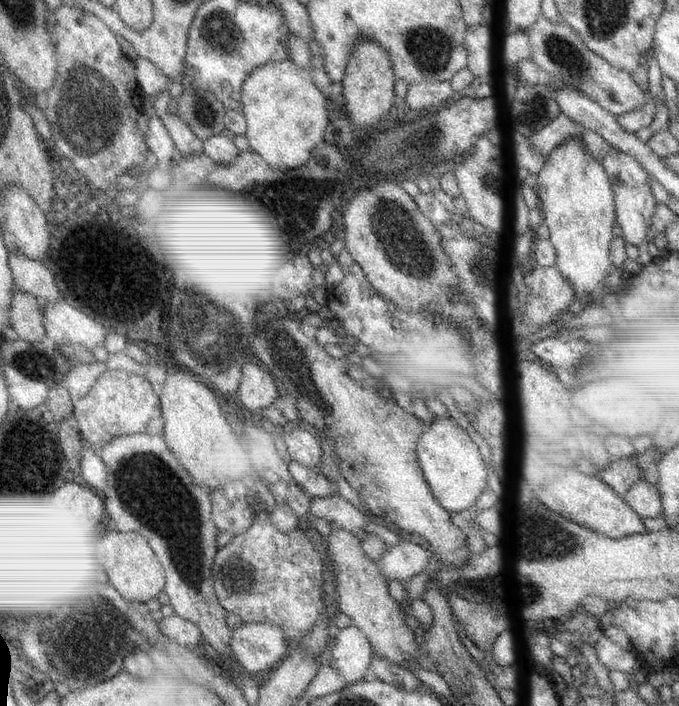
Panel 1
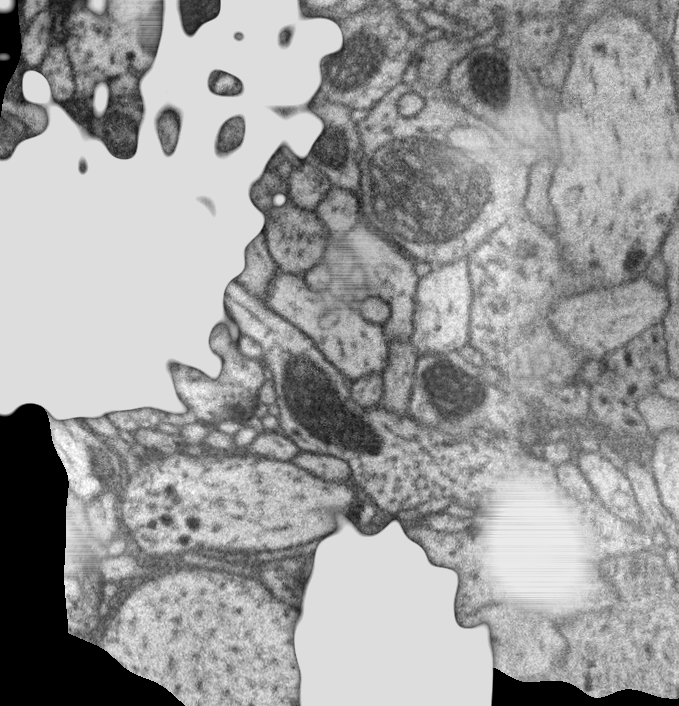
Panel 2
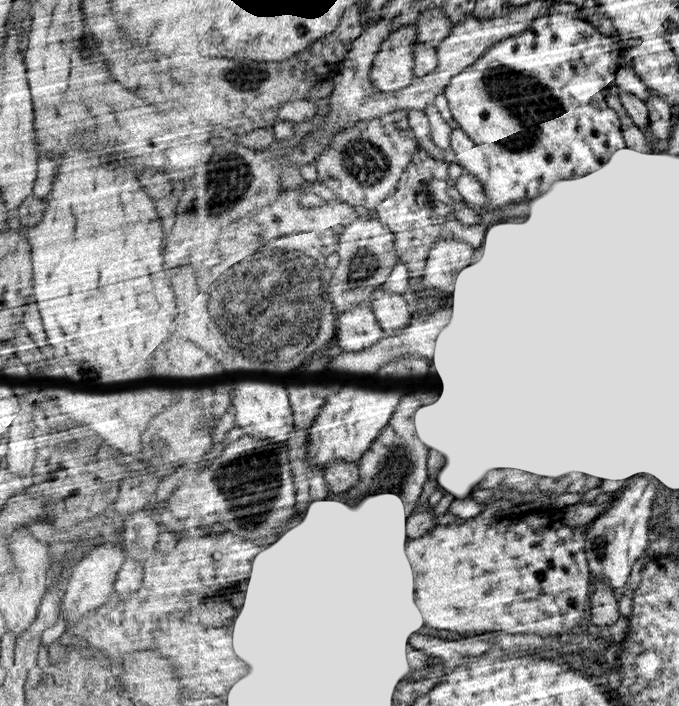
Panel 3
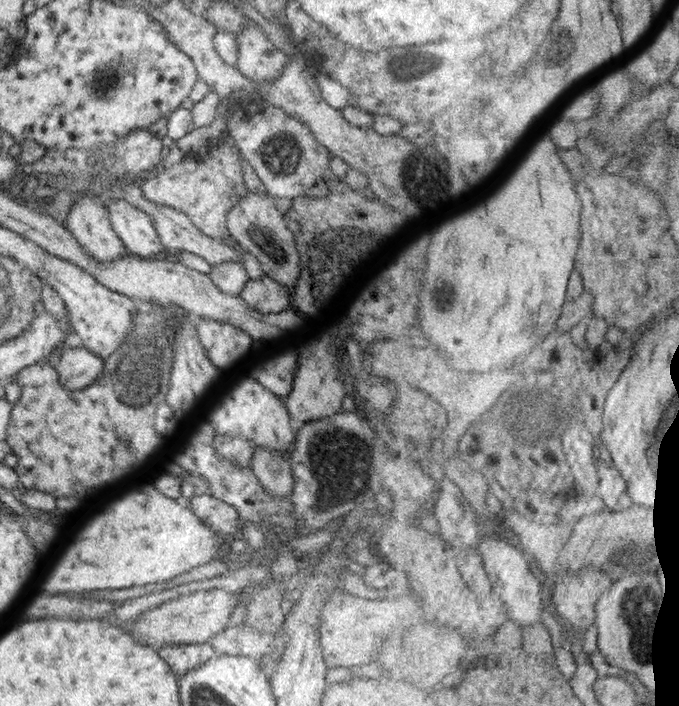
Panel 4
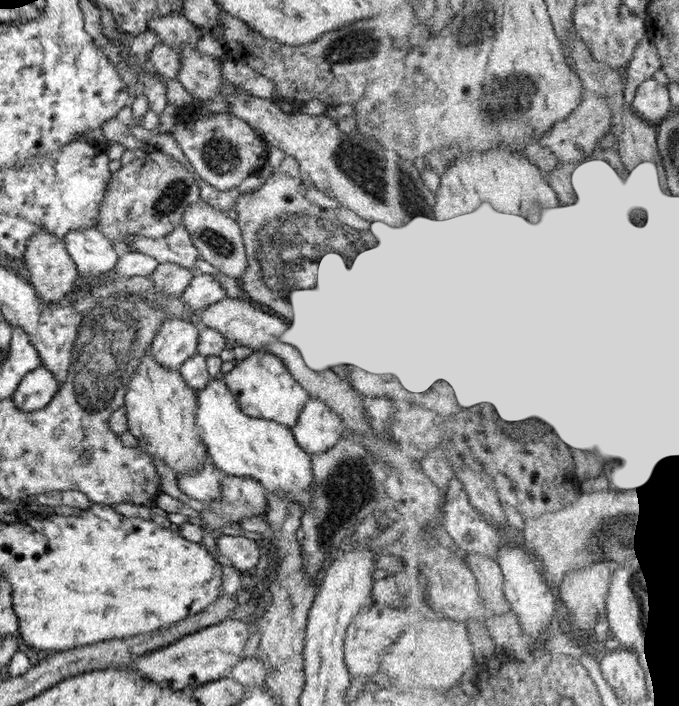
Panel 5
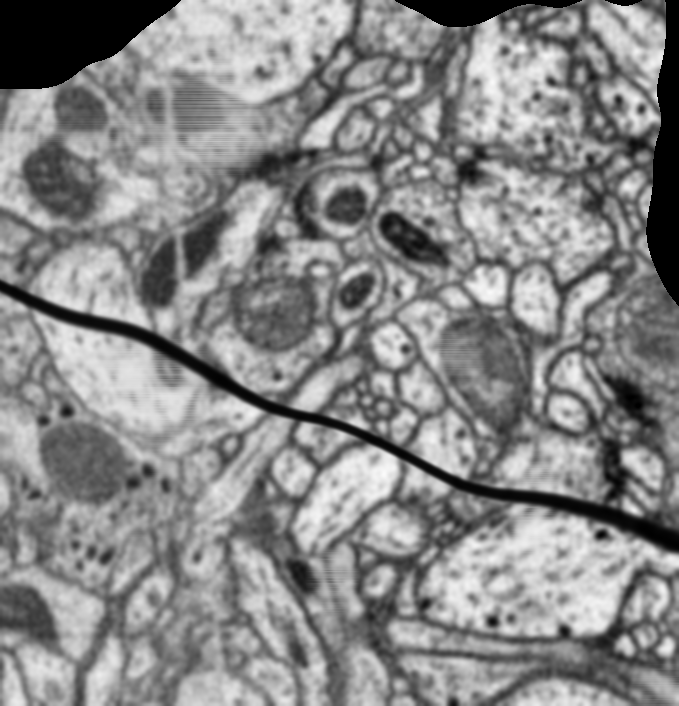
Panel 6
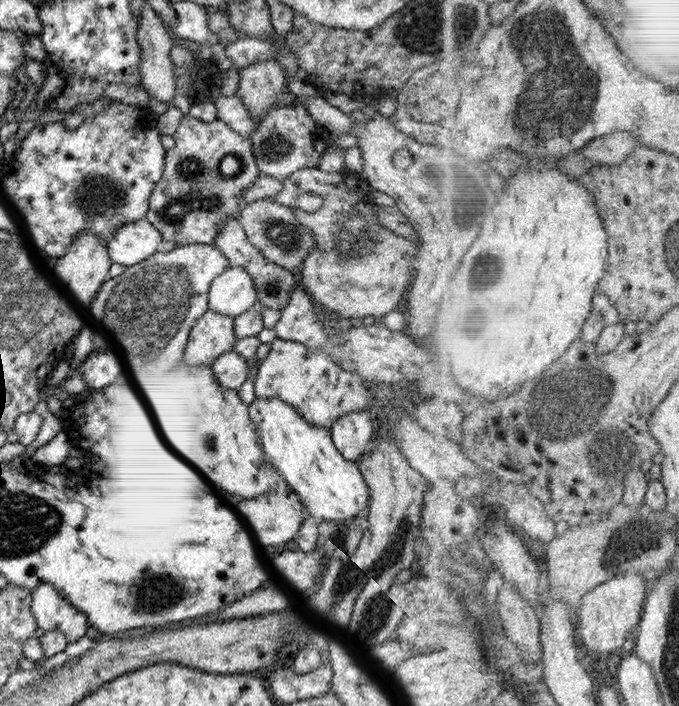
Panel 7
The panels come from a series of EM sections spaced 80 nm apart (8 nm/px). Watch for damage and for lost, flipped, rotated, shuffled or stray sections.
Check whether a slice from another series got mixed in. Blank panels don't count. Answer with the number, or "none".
1

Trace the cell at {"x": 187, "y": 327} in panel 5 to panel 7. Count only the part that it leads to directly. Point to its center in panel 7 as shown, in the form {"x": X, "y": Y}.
{"x": 213, "y": 335}

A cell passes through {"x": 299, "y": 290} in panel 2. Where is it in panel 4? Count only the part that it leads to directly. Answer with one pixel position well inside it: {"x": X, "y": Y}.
{"x": 233, "y": 404}

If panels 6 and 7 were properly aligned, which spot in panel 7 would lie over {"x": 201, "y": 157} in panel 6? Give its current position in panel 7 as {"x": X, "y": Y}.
{"x": 418, "y": 76}

